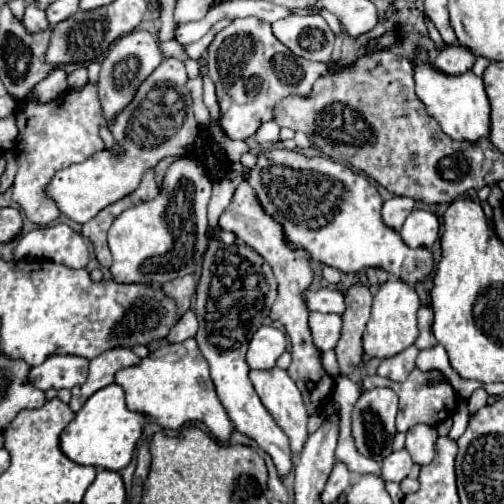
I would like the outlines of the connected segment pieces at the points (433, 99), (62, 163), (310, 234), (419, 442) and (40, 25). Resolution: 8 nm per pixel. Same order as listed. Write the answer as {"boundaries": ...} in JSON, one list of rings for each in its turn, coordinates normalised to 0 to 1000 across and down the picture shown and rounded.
{"boundaries":[[[[827,93],[819,121],[819,157],[831,200],[891,272],[946,280],[970,268],[970,196],[958,177],[954,153],[946,153],[938,141],[915,149],[887,149],[859,133],[843,93]]],[[[173,165],[161,181],[141,181],[97,204],[38,204],[34,212],[34,347],[26,363],[26,395],[42,407],[50,431],[89,450],[117,431],[117,415],[89,391],[89,367],[105,347],[145,323],[177,315],[185,304],[208,296],[196,272],[196,248],[208,248],[200,232],[200,204],[192,192],[192,169]]],[[[538,296],[514,308],[510,327],[490,343],[490,359],[510,379],[510,391],[518,407],[526,407],[526,419],[550,431],[550,438],[558,438],[565,454],[565,470],[573,470],[573,486],[581,486],[585,494],[601,490],[617,506],[617,514],[641,526],[665,530],[681,542],[712,542],[716,534],[756,530],[760,538],[804,558],[808,565],[835,562],[859,542],[863,518],[859,518],[855,494],[851,490],[823,490],[823,494],[808,490],[796,466],[760,442],[756,435],[760,395],[748,371],[728,351],[700,339],[685,323],[661,319],[657,312],[641,312],[641,308],[609,312],[593,300]]],[[[823,843],[819,851],[812,851],[804,891],[812,895],[819,919],[851,923],[863,907],[863,875],[867,875],[863,847]]],[[[58,6],[58,14],[50,18],[50,34],[46,34],[46,50],[54,58],[54,65],[77,65],[97,58],[97,46],[89,38],[89,22],[73,18],[65,6]]]]}

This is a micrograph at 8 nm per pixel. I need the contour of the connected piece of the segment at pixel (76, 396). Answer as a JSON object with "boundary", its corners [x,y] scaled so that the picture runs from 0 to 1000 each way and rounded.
{"boundary":[[[228,688],[216,692],[200,704],[192,704],[188,712],[177,716],[177,748],[165,764],[153,764],[141,772],[141,796],[137,808],[145,812],[145,819],[153,819],[161,812],[161,804],[196,772],[212,768],[224,760],[224,744],[244,732],[244,728],[260,728],[272,724],[280,712],[252,688]]]}

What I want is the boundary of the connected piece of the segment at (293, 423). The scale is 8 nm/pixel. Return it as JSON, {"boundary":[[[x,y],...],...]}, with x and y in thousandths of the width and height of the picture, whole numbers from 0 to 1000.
{"boundary":[[[538,728],[538,732],[522,732],[522,736],[494,736],[494,752],[518,792],[518,800],[526,804],[526,812],[538,819],[538,827],[546,831],[546,839],[565,855],[565,863],[577,875],[577,891],[581,903],[593,903],[605,875],[609,875],[609,815],[605,815],[605,800],[597,788],[597,776],[589,772],[585,756],[569,744],[569,736],[554,732],[554,728]]]}

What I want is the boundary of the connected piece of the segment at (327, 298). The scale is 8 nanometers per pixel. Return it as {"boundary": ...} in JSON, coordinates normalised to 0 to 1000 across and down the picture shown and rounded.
{"boundary":[[[633,573],[605,581],[605,597],[617,617],[637,617],[637,621],[669,621],[677,625],[685,617],[685,589],[673,573]]]}

